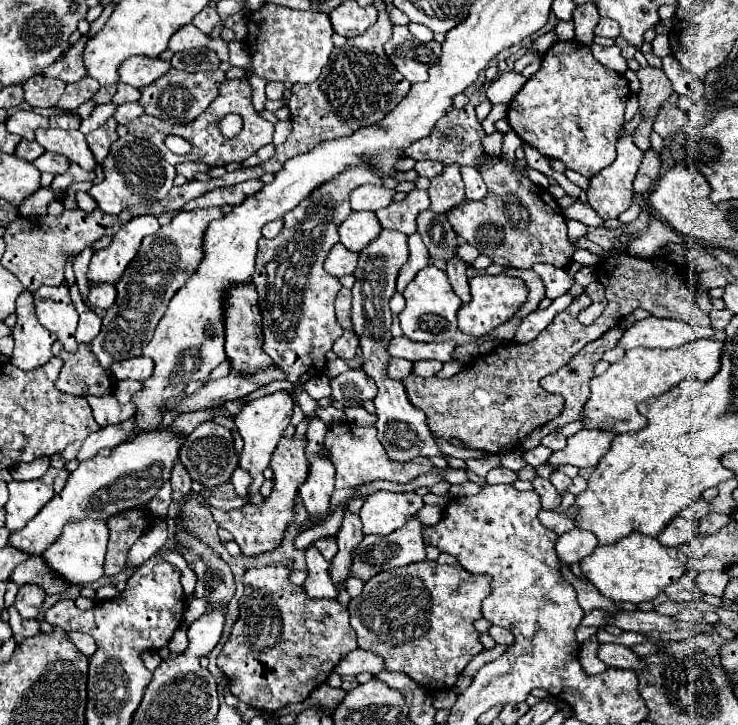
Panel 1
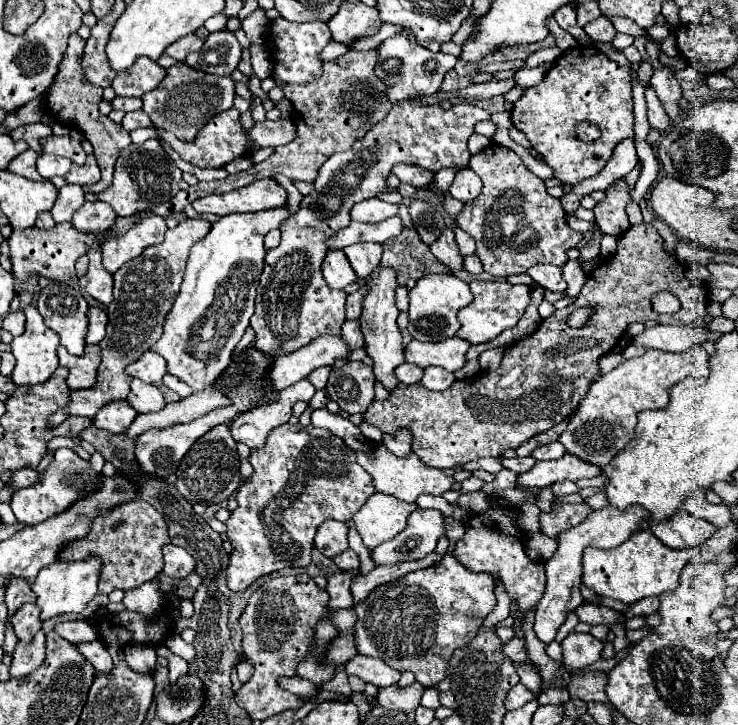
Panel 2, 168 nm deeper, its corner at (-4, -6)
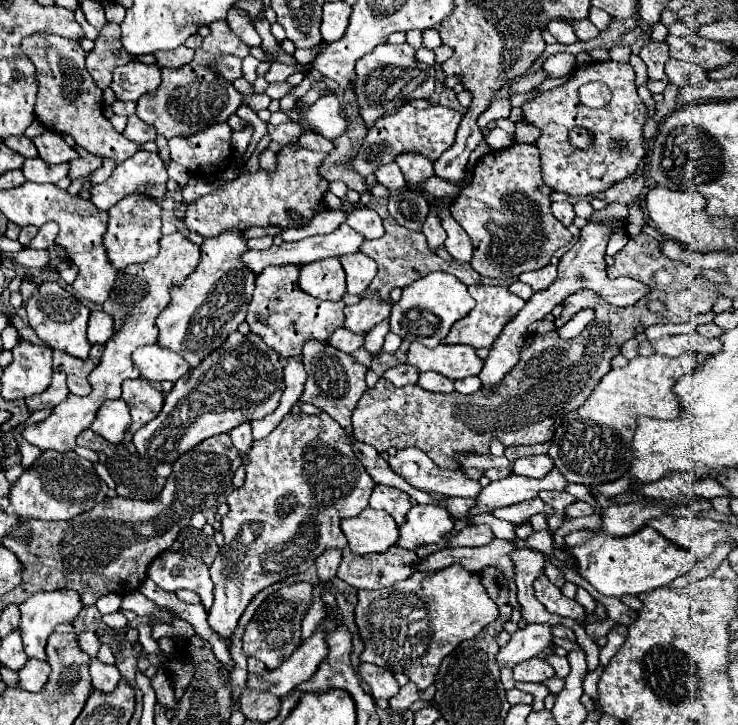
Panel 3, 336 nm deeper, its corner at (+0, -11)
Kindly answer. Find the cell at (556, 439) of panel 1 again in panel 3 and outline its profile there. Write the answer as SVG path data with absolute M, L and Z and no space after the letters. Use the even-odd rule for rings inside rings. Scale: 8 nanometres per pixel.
M548 454L544 456L528 456L528 458L518 458L512 466L512 472L520 476L530 476L530 478L542 478L546 472L554 468L552 458Z

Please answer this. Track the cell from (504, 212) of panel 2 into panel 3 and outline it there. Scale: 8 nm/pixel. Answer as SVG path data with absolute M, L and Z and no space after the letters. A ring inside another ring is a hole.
M514 144L480 158L472 184L450 206L454 220L474 244L470 266L480 276L516 280L522 272L550 264L552 254L572 240L568 228L550 212L550 192L542 182L540 154L534 144Z

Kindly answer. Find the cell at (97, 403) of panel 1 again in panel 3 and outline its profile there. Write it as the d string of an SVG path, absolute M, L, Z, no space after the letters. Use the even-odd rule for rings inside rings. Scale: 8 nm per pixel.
M120 398L120 400L104 402L90 428L108 442L122 442L130 422L132 418L128 412L128 404L124 404L124 400Z

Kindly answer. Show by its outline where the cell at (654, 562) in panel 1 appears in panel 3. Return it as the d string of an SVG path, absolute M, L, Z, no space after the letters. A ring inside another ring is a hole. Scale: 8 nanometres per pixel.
M644 526L636 534L624 538L612 538L598 530L592 540L572 548L570 552L576 556L580 576L586 582L590 582L600 594L616 596L616 598L622 598L626 594L638 596L642 592L650 592L660 586L666 586L676 576L692 570L696 564L692 552L674 546L650 526Z

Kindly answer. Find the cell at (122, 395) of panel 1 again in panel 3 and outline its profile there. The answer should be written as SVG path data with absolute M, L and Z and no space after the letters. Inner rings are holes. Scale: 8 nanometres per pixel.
M136 378L122 384L122 400L128 404L132 420L138 424L146 424L162 410L164 394L144 378Z

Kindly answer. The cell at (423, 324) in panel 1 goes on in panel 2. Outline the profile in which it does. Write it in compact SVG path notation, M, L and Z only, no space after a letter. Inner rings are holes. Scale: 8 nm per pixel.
M426 275L418 279L416 287L410 289L410 307L408 307L408 331L414 339L418 341L440 341L454 337L458 331L458 319L456 313L464 307L470 305L472 293L466 281L458 279L456 275Z

